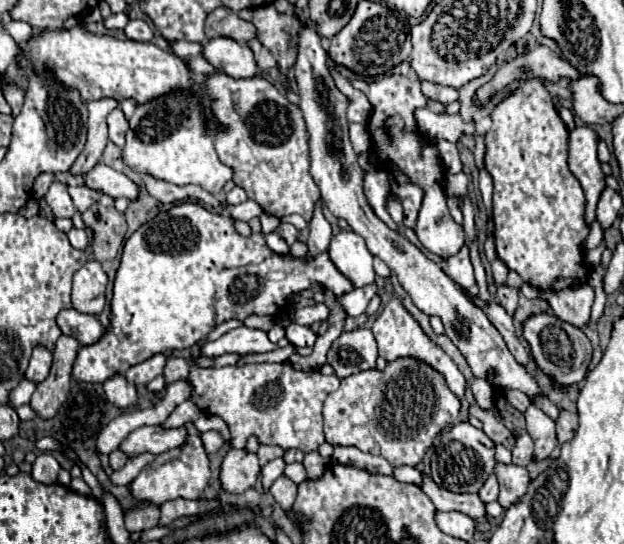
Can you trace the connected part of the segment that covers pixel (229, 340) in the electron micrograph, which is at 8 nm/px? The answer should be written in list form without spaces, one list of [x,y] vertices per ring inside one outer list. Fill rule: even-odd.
[[[238,327],[222,335],[218,341],[210,341],[202,347],[204,357],[218,357],[224,353],[266,353],[274,351],[278,345],[272,343],[266,335],[266,331],[260,329],[250,329],[250,327]]]

